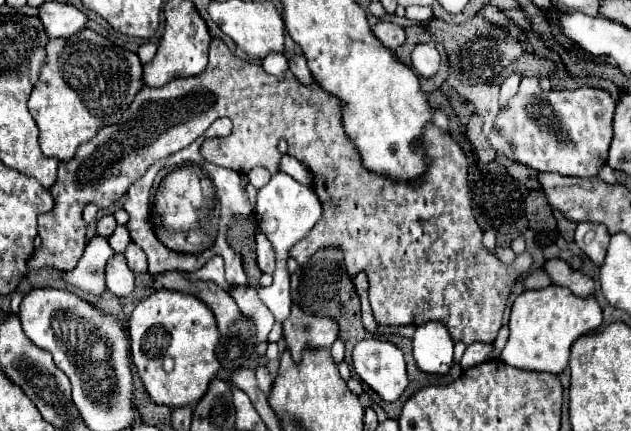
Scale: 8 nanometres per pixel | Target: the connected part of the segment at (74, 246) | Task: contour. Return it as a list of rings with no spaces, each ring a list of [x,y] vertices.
[[[212,38],[210,62],[200,76],[178,78],[162,88],[144,86],[136,94],[132,106],[122,114],[118,124],[104,126],[102,130],[98,130],[94,140],[84,142],[78,148],[74,160],[60,164],[58,180],[50,188],[50,192],[56,198],[56,206],[50,214],[42,214],[38,218],[38,236],[42,238],[42,247],[35,250],[34,258],[30,258],[28,270],[45,266],[54,266],[58,270],[72,270],[74,262],[78,262],[86,246],[86,228],[82,222],[84,206],[90,202],[98,204],[98,208],[112,206],[126,194],[130,184],[142,178],[150,164],[186,148],[196,138],[204,136],[208,126],[222,116],[234,122],[234,132],[228,138],[206,140],[202,146],[202,154],[206,160],[242,174],[246,174],[254,166],[264,166],[274,174],[278,170],[278,160],[282,156],[276,146],[278,140],[284,138],[288,142],[290,154],[294,154],[294,158],[298,158],[312,172],[312,188],[322,204],[324,214],[322,222],[318,222],[318,226],[314,226],[314,230],[310,230],[306,238],[302,238],[290,248],[290,258],[294,258],[298,266],[306,266],[318,248],[336,244],[344,250],[344,261],[350,280],[356,278],[358,272],[366,274],[370,284],[370,304],[378,324],[422,326],[426,322],[438,320],[448,328],[448,334],[454,342],[464,342],[466,346],[474,342],[494,342],[502,326],[502,314],[508,296],[514,284],[528,274],[532,266],[532,256],[524,252],[516,256],[516,264],[512,268],[506,268],[496,256],[492,256],[482,246],[482,230],[476,224],[470,206],[468,160],[464,150],[440,128],[430,126],[426,132],[426,148],[428,156],[432,158],[432,164],[422,178],[414,182],[392,182],[384,176],[366,172],[358,162],[356,148],[344,134],[338,98],[332,98],[318,84],[300,84],[290,72],[286,72],[286,78],[274,78],[272,74],[266,74],[260,62],[248,62],[238,58],[220,38]]]

